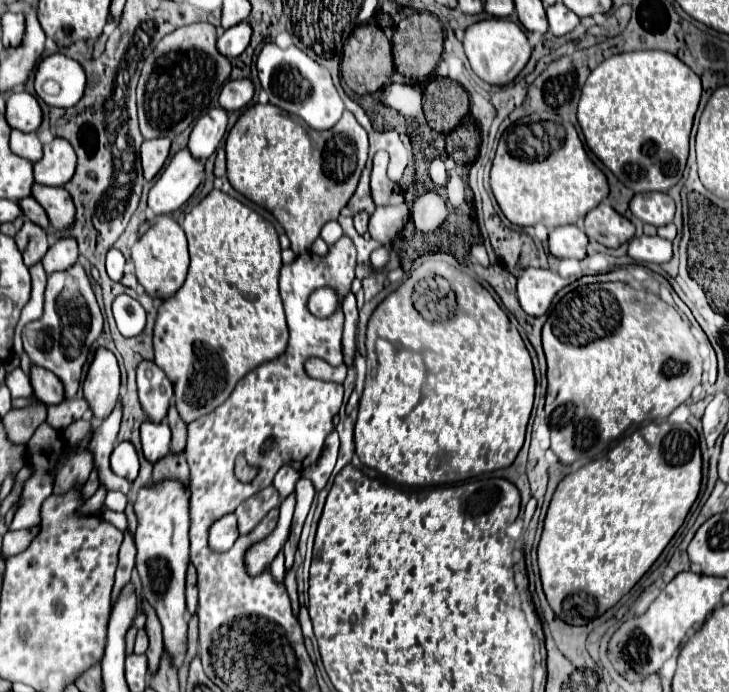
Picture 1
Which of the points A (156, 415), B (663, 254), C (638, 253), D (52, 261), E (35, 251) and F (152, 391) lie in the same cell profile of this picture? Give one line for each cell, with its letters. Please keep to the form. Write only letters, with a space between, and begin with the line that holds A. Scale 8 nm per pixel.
A F
B C
D
E

